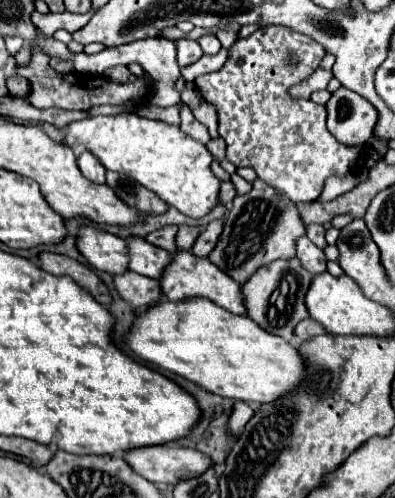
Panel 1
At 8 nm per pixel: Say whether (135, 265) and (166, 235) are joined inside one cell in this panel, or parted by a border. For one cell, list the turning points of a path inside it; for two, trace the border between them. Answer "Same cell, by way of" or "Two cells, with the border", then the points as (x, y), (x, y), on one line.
Two cells, with the border (145, 238), (145, 242), (151, 243), (153, 246), (159, 247), (161, 250), (173, 252)

